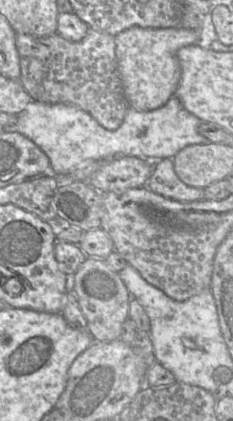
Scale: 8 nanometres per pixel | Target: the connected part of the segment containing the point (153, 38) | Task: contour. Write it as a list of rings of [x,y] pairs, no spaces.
[[[132,26],[115,36],[119,74],[129,107],[146,112],[166,104],[175,95],[180,80],[177,51],[199,41],[199,31],[185,28],[142,28]]]

